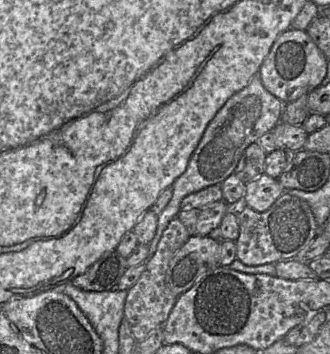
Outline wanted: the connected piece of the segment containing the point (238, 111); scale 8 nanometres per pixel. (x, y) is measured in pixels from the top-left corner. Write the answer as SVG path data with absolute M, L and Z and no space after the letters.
M259 75L253 76L246 87L226 101L206 127L186 171L172 184L171 200L158 215L157 229L149 243L148 256L143 262L147 264L147 260L154 255L165 228L181 211L180 205L183 198L206 187L221 184L227 179L234 172L245 149L280 123L285 104L288 103L283 103L265 89Z

